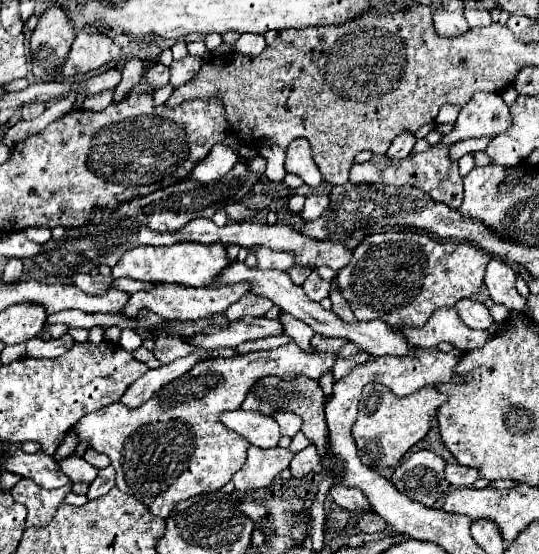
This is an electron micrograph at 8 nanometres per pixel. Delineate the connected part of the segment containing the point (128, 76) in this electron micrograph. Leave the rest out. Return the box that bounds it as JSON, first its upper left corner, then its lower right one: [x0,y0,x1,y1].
[113,57,145,101]

